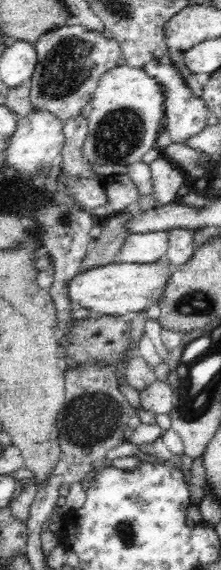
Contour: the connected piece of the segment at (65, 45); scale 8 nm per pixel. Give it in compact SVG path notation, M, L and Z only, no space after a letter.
M76 21L45 32L35 47L38 64L29 81L29 102L33 111L49 111L62 123L86 112L99 80L117 66L118 59L122 57L122 51L113 38L107 39Z

